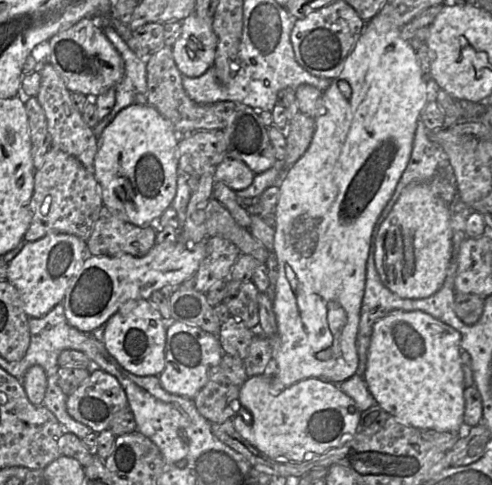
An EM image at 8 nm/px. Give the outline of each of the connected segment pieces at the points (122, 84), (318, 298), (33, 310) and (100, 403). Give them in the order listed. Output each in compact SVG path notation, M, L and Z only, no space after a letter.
M112 26L105 27L103 33L121 55L124 61L124 75L114 87L115 104L113 109L93 128L97 139L122 109L134 103L137 94L146 94L147 91L146 58L137 56Z
M365 24L361 36L346 58L342 72L323 92L322 107L319 109L319 116L315 118L315 131L309 148L289 169L279 188L279 199L274 213L276 227L273 250L278 263L278 279L275 299L272 302L277 321L277 333L268 339L272 348L272 359L277 363L277 373L273 376L274 380L271 386L271 393L274 396L279 395L285 388L308 378L317 378L332 384L339 384L340 387L342 382L356 374L359 364L356 338L365 292L366 264L372 231L407 167L420 113L427 102L427 83L422 77L415 49L401 37L400 29L379 31L376 27L366 27Z
M48 233L34 242L26 242L22 250L8 263L7 281L21 295L23 310L28 317L42 318L62 303L71 279L87 257L86 242L64 233Z
M98 369L67 396L66 408L73 419L101 433L118 413L129 409L129 402L119 381Z

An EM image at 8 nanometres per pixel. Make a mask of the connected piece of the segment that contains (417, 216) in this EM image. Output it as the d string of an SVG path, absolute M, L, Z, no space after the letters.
M429 184L406 186L381 224L374 260L383 285L400 298L425 299L443 285L451 258L452 211Z

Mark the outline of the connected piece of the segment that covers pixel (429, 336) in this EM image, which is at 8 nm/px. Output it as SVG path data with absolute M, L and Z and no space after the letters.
M395 310L373 326L363 379L390 416L419 430L459 432L464 424L461 334L422 311Z

